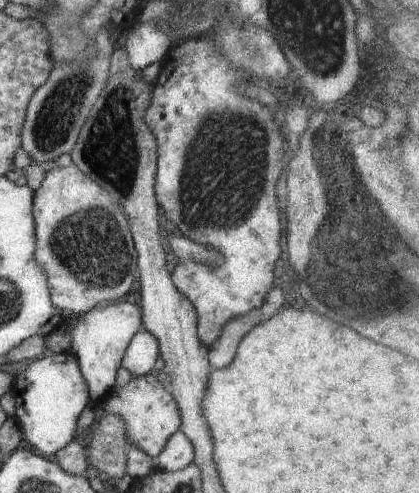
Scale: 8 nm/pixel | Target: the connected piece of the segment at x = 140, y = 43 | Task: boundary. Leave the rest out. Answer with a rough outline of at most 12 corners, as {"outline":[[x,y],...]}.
{"outline":[[157,21],[127,31],[123,50],[129,66],[143,70],[161,62],[170,38]]}

